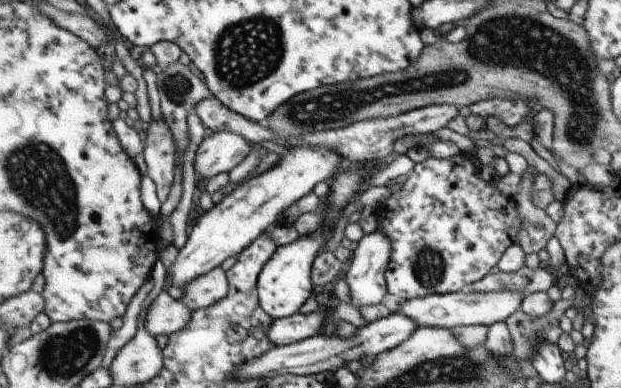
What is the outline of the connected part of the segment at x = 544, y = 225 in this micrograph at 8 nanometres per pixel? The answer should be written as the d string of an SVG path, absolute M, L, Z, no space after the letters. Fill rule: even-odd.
M529 165L523 175L521 192L514 198L518 205L519 218L523 221L521 232L519 232L519 245L527 254L541 252L547 246L547 242L555 236L558 225L545 210L535 206L531 198L535 172L536 170Z

